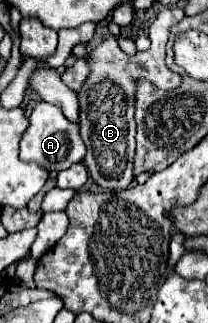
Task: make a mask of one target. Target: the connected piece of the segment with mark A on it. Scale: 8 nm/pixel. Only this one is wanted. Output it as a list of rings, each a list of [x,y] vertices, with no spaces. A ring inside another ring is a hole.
[[[39,102],[29,116],[29,128],[23,132],[19,158],[23,158],[23,162],[35,162],[47,172],[61,172],[67,170],[71,164],[81,162],[83,156],[85,144],[79,136],[79,126],[69,122],[57,106],[49,102]]]

